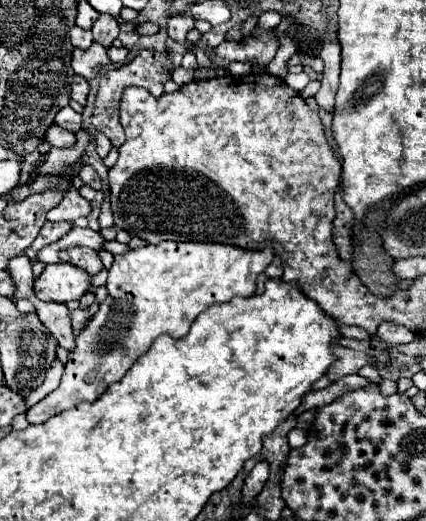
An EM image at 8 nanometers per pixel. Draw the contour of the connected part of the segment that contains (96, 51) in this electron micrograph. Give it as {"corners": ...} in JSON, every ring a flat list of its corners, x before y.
{"corners":[[93,43,85,51,83,49,75,49,71,65,73,65,73,71,77,75,81,75,87,81,91,81,91,79,97,77,99,69,105,67,105,65,109,65,109,63,111,63,111,59,107,55,107,49,103,45,99,45,99,43]]}

